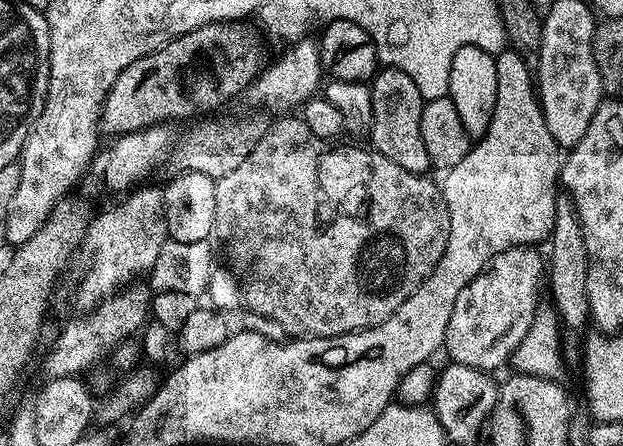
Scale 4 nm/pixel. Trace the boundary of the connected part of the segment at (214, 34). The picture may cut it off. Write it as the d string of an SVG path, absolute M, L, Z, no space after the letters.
M216 21L210 25L199 27L195 31L187 31L175 39L171 39L163 47L153 53L143 55L131 67L127 67L115 79L111 91L107 91L107 99L101 108L101 127L106 134L120 135L134 133L152 125L174 123L180 117L191 117L197 109L213 109L232 97L246 92L254 79L261 73L263 62L249 29L241 21Z

